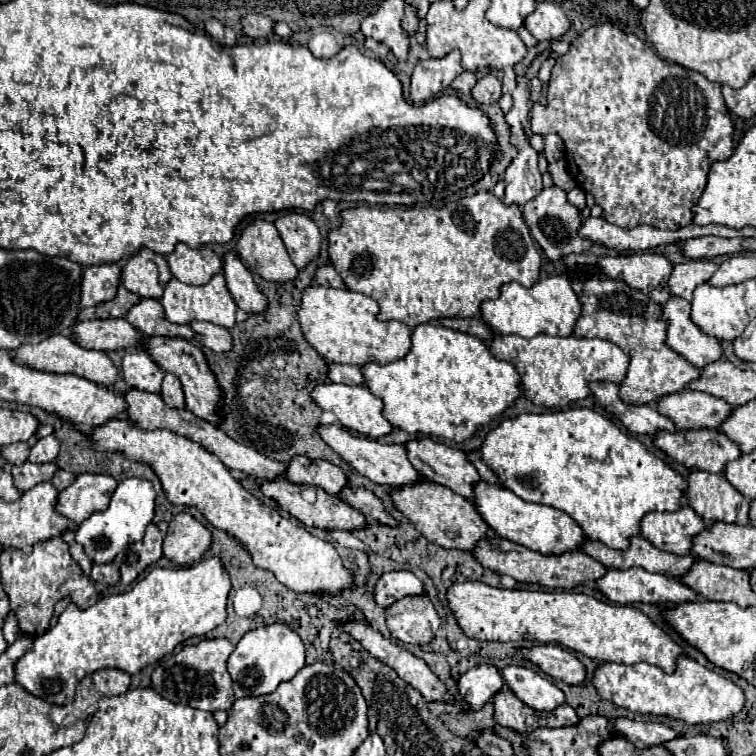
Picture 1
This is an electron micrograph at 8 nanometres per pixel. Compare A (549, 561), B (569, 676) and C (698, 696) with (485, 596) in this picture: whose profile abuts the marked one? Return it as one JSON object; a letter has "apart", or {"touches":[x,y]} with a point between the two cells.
{"A":{"touches":[560,589]},"B":{"touches":[557,644]},"C":{"touches":[645,662]}}

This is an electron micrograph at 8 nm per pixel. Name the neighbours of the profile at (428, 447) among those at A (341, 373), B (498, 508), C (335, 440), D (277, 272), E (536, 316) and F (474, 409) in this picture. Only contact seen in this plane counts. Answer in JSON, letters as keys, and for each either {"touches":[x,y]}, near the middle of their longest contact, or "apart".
{"A":"apart","B":{"touches":[472,488]},"C":{"touches":[411,462]},"D":"apart","E":"apart","F":{"touches":[422,435]}}

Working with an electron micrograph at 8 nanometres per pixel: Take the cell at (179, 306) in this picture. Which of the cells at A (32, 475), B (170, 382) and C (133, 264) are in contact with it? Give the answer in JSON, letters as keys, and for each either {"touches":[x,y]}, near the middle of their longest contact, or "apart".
{"A":"apart","B":"apart","C":{"touches":[164,286]}}

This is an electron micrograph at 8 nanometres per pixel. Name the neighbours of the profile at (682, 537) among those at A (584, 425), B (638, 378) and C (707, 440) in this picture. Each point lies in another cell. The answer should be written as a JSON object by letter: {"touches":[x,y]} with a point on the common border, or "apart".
{"A":{"touches":[657,511]},"B":"apart","C":"apart"}

